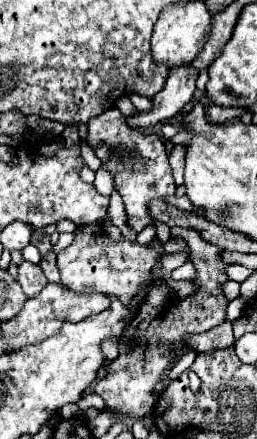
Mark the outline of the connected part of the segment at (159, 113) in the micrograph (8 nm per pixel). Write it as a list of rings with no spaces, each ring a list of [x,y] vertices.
[[[186,63],[186,67],[174,67],[164,89],[158,95],[154,95],[152,109],[148,113],[136,113],[134,117],[128,117],[128,125],[134,129],[148,129],[178,115],[182,107],[188,101],[192,101],[192,95],[196,91],[196,79],[198,69],[190,67],[190,63]]]

